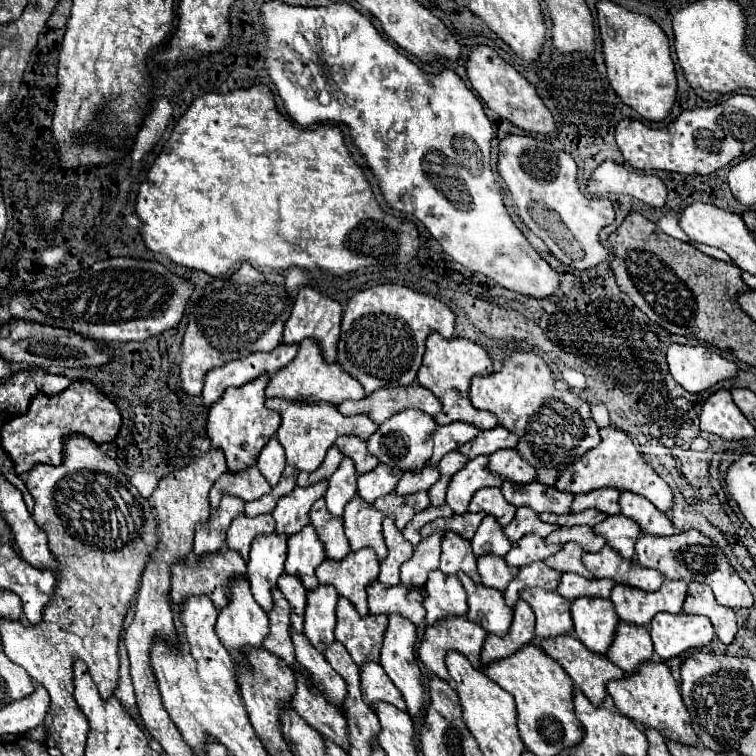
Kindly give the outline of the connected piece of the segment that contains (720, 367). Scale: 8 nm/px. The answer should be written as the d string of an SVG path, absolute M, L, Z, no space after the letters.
M672 344L666 352L666 360L672 378L688 392L702 392L738 372L732 360L714 354L706 346Z

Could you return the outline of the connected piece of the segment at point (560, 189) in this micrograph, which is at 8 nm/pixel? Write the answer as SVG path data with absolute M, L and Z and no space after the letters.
M506 134L498 144L498 172L514 198L522 222L546 242L548 250L560 262L584 270L608 258L608 250L598 242L598 232L614 222L614 208L606 198L582 194L576 182L576 170L574 158L548 140Z

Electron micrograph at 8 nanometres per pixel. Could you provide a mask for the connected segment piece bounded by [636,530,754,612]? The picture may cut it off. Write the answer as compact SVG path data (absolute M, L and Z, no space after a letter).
M686 530L686 532L674 534L674 536L666 536L666 538L640 534L640 538L636 542L636 562L644 568L658 570L666 580L684 580L686 584L704 582L712 588L718 604L728 606L736 612L750 608L754 602L748 586L732 570L724 552L712 540L708 540L704 534L700 534L698 530Z

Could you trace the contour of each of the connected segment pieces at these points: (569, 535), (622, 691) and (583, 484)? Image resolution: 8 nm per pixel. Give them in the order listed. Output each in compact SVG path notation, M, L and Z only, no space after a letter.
M572 526L572 528L558 528L554 534L546 536L546 544L566 544L566 542L578 542L584 552L600 552L606 542L598 538L590 526Z
M646 662L628 678L608 682L606 690L612 696L616 708L632 722L640 722L644 728L656 728L666 740L674 740L674 742L680 742L686 746L698 744L698 736L694 734L690 722L686 722L686 720L690 720L688 710L682 702L678 686L676 686L676 682L670 674L670 668L666 664Z
M614 426L602 428L600 436L602 436L602 442L596 448L586 452L582 458L578 458L578 462L574 462L568 470L562 472L562 478L558 478L556 488L562 492L570 492L570 494L586 494L586 492L592 492L598 488L616 488L620 492L628 490L628 492L640 494L646 500L650 500L662 514L668 514L674 504L672 490L650 468L650 464L646 464L642 454L636 450L634 442L622 430L618 430Z

